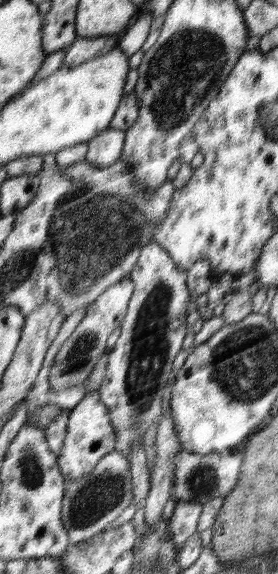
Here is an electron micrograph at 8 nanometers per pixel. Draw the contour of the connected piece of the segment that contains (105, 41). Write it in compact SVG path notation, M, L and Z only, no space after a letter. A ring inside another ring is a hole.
M113 36L78 38L68 47L61 68L74 68L90 59L105 55L117 47L118 40Z

